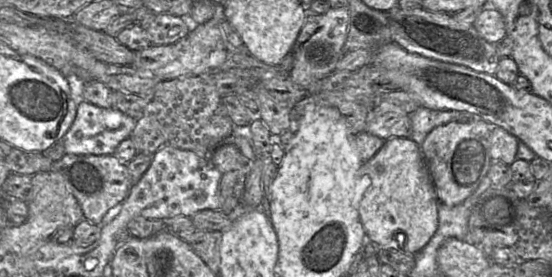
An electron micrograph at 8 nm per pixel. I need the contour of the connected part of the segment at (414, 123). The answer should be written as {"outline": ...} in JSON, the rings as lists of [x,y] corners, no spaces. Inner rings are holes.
{"outline":[[[420,107],[410,115],[411,135],[410,138],[421,148],[427,135],[436,127],[457,122],[460,112],[447,110],[431,110]]]}

